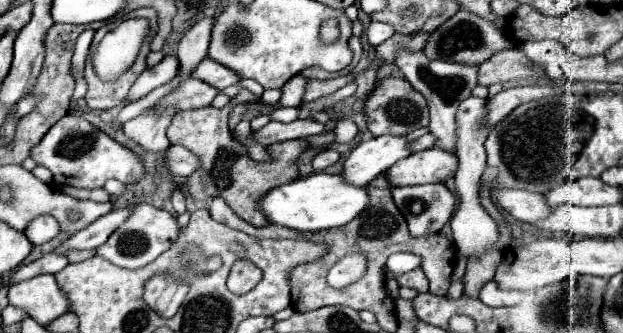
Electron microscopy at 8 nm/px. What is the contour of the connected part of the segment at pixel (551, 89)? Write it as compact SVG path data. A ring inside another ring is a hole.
M524 86L524 88L502 90L496 96L488 98L486 102L486 114L484 114L486 126L496 126L502 118L506 118L516 106L524 102L552 96L552 94L562 94L562 90L558 86Z

